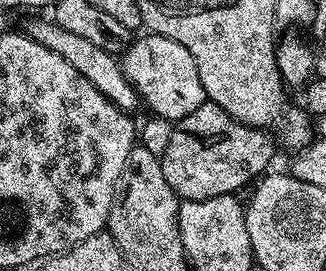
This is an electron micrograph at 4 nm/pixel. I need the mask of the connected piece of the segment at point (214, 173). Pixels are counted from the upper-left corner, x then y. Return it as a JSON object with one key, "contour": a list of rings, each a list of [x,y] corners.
{"contour":[[[206,100],[201,106],[194,108],[190,116],[175,123],[170,136],[170,145],[167,146],[164,154],[159,155],[162,176],[166,176],[166,184],[170,184],[176,197],[185,202],[210,200],[210,196],[236,194],[248,181],[251,183],[259,179],[271,167],[268,165],[272,162],[272,142],[274,146],[273,135],[267,129],[243,126],[241,122],[222,112],[222,108]]]}

